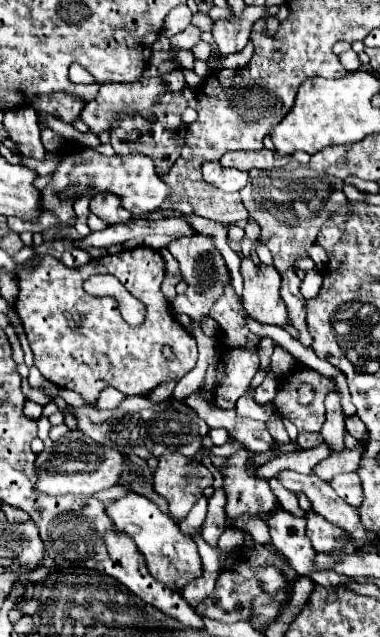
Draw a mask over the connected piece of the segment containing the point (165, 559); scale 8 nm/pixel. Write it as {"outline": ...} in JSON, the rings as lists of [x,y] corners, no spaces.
{"outline":[[[127,492],[123,498],[107,506],[107,516],[113,522],[115,532],[127,534],[137,544],[137,550],[145,556],[149,572],[165,586],[181,590],[189,580],[201,576],[201,558],[197,554],[193,538],[183,536],[177,522],[171,520],[165,512],[161,512],[159,506],[145,496],[137,492]]]}

